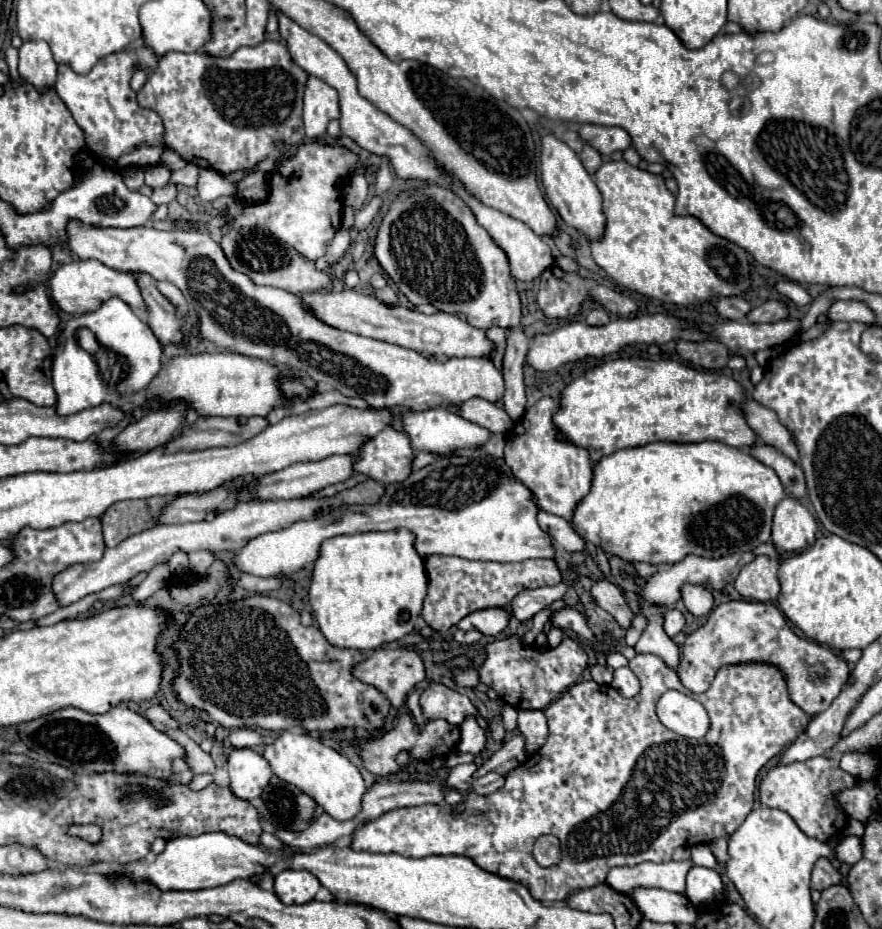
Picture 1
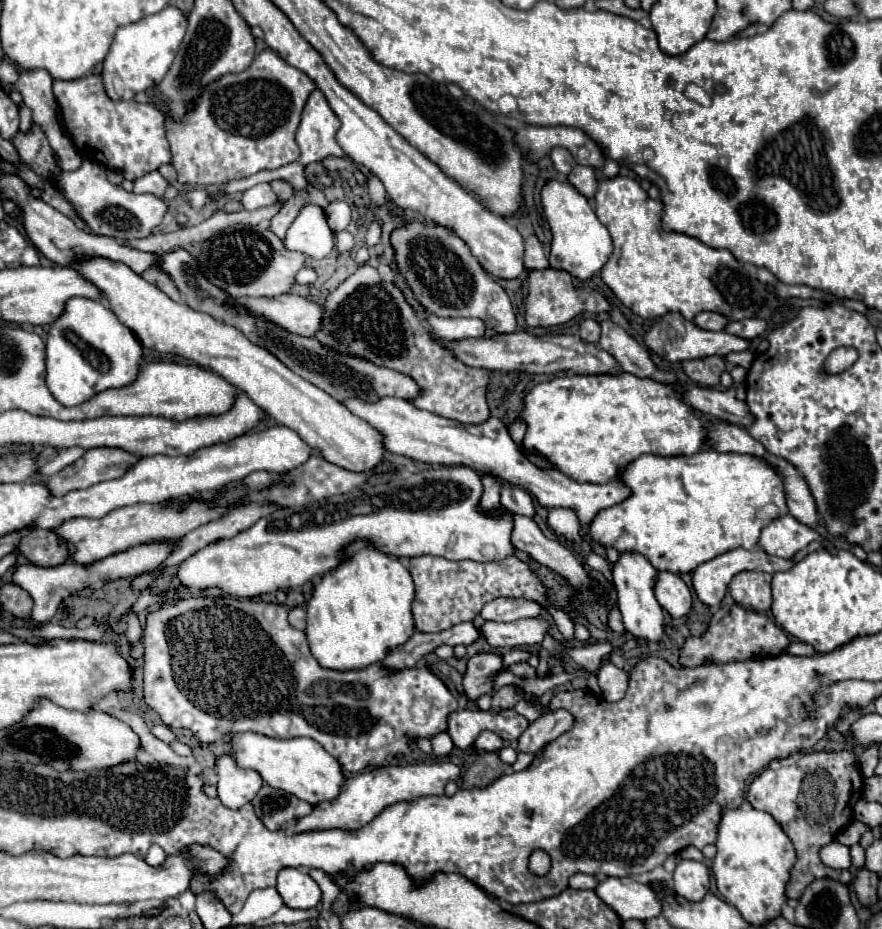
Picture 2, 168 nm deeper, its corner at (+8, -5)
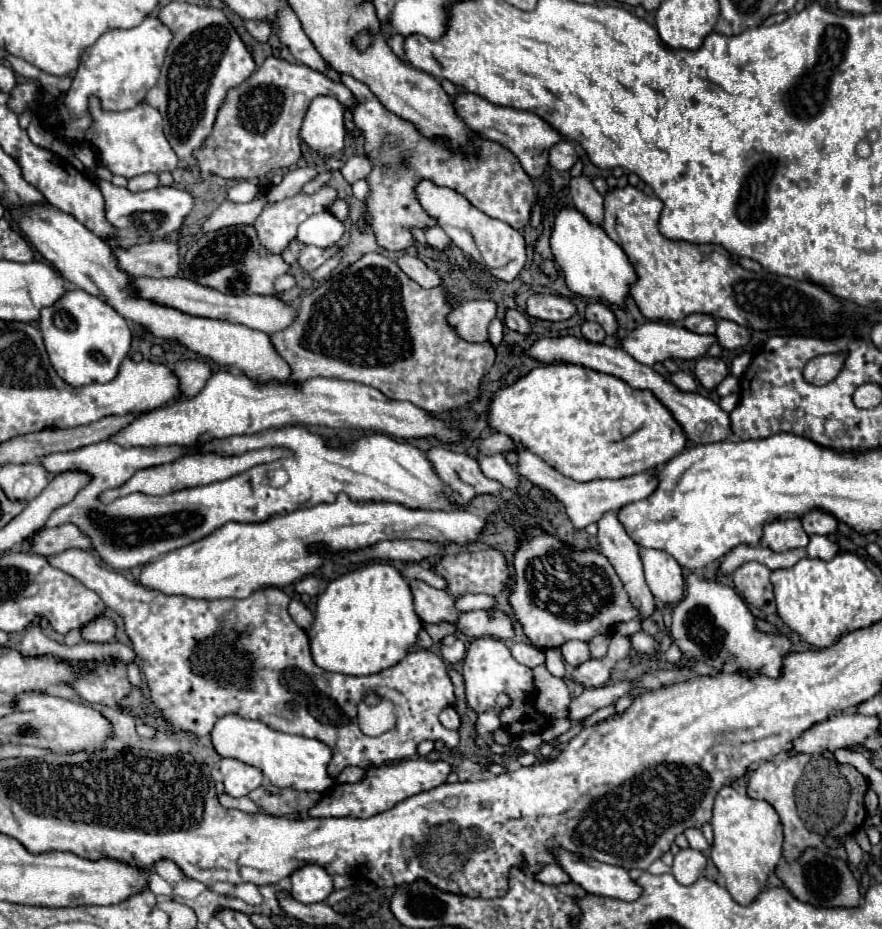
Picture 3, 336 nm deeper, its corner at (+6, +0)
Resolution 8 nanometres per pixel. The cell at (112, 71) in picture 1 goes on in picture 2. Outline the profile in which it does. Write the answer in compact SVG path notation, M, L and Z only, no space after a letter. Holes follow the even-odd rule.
M101 74L79 80L53 80L53 94L63 114L61 124L85 160L103 164L109 170L123 170L123 176L131 182L171 162L163 128L165 116L151 104L113 102L105 94Z

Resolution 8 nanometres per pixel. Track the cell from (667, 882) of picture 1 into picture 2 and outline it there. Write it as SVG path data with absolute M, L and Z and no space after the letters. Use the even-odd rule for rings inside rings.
M575 874L569 878L569 886L579 888L579 890L595 890L597 884L599 884L599 878L591 874Z

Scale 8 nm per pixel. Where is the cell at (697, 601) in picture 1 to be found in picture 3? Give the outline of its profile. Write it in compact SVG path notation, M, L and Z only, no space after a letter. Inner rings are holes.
M639 549L643 569L645 569L645 581L649 583L651 593L661 603L679 603L685 591L683 581L683 569L681 565L665 551L659 549Z

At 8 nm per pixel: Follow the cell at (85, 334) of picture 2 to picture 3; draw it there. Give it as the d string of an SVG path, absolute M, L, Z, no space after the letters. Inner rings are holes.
M83 289L65 291L55 305L41 309L39 329L53 369L73 387L111 381L119 371L119 363L127 357L133 339L127 321L111 305Z

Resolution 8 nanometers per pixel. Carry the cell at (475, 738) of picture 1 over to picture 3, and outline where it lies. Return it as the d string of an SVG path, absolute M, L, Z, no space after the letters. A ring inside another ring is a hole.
M453 707L443 709L443 713L439 713L439 721L447 729L459 729L461 727L461 719L459 719L459 715L457 715L457 711Z

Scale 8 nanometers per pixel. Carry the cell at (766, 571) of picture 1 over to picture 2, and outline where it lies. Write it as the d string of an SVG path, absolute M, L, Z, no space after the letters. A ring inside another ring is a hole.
M739 572L729 584L729 592L737 604L755 612L767 612L771 608L771 574Z

